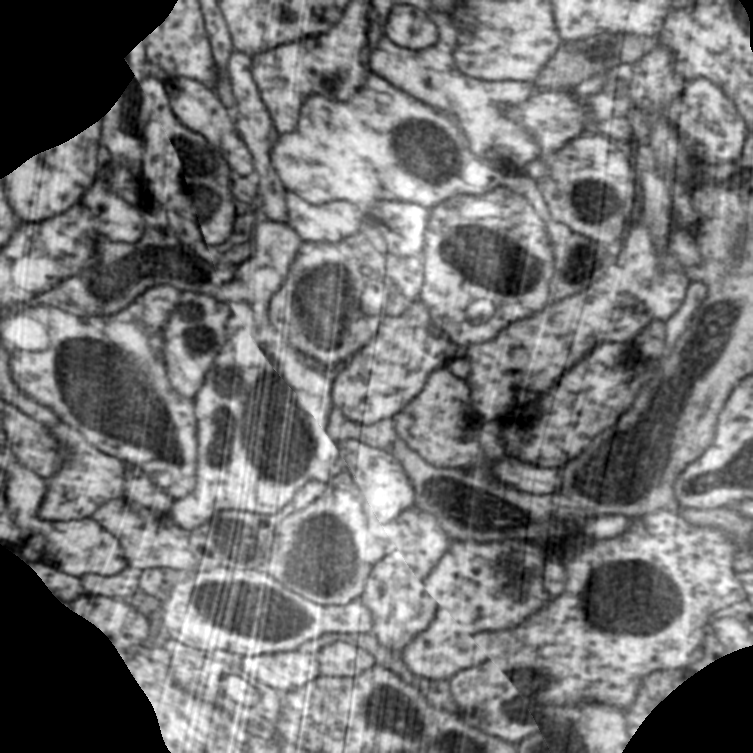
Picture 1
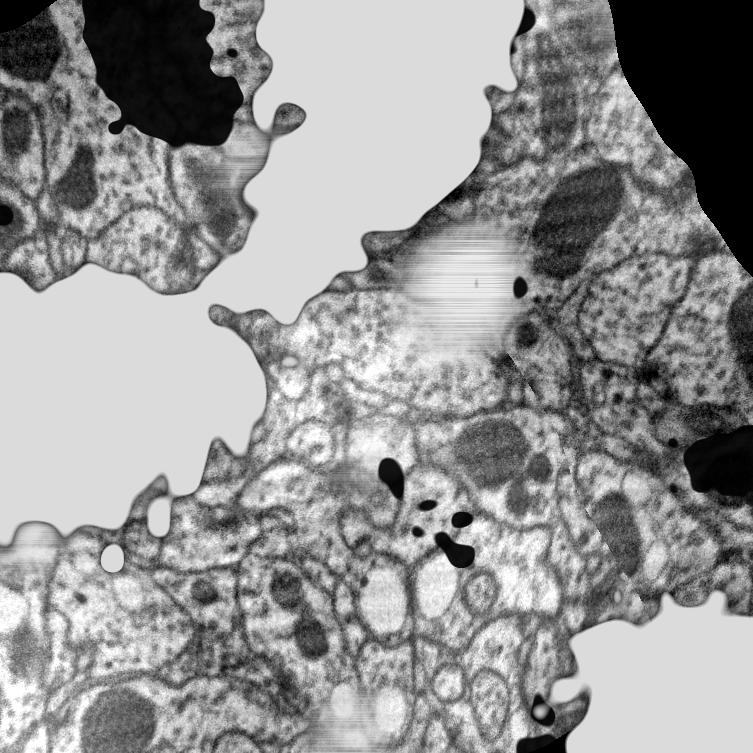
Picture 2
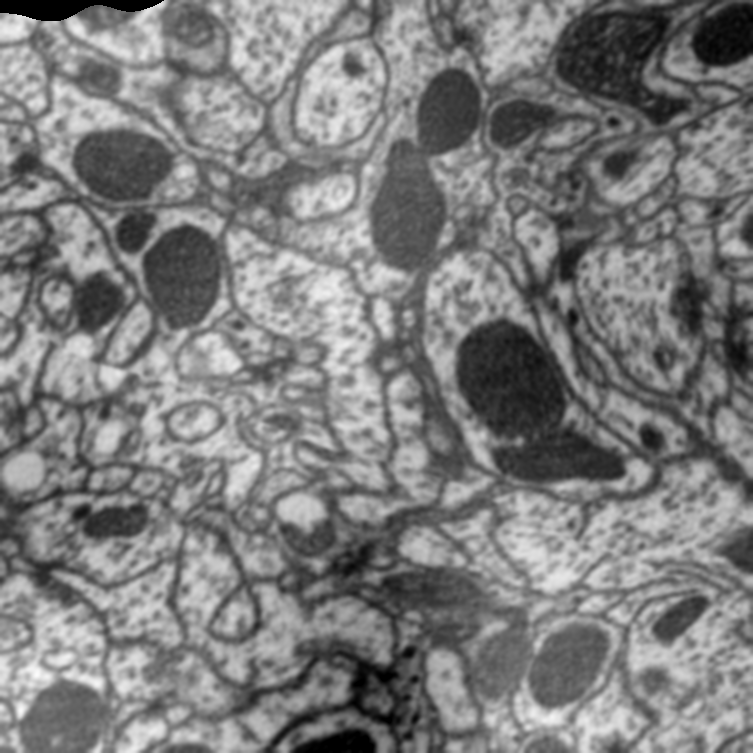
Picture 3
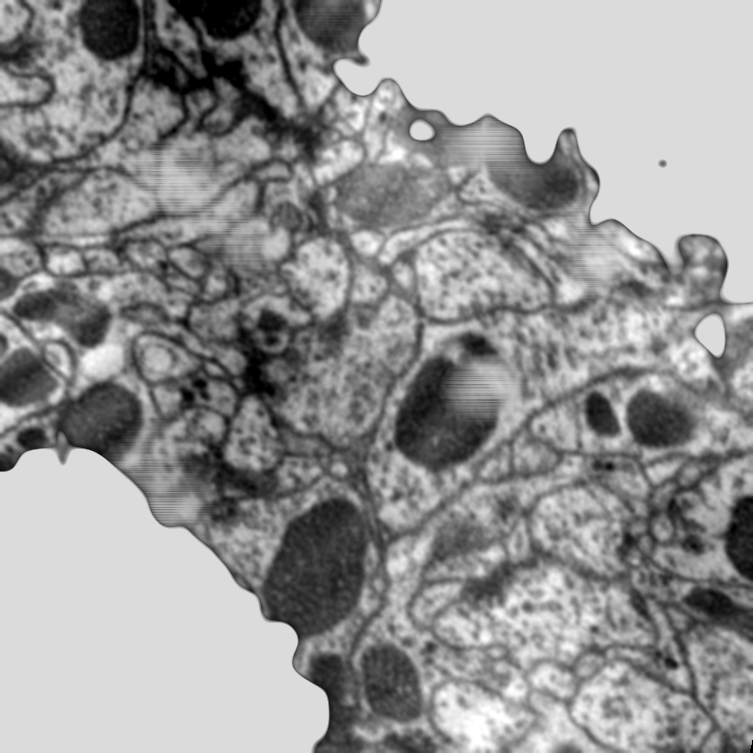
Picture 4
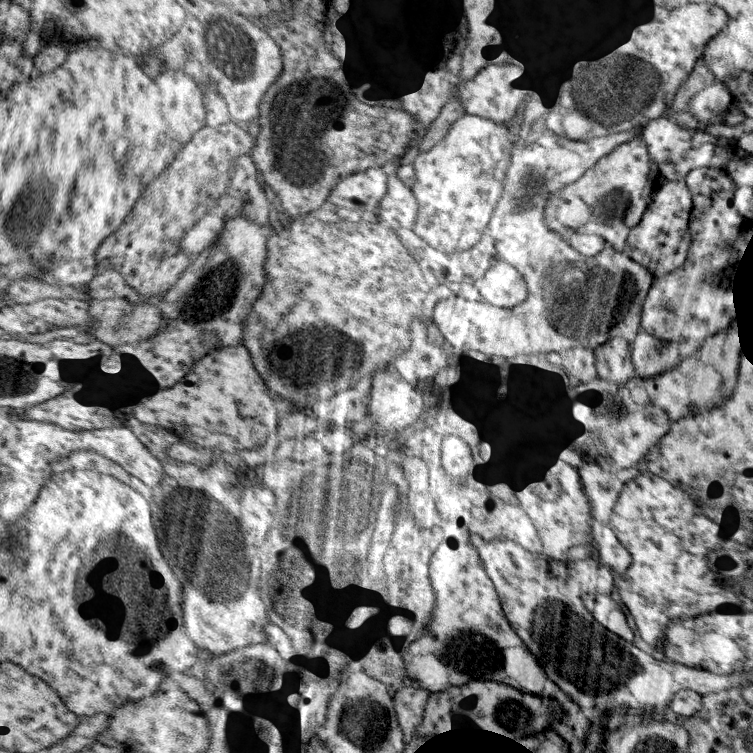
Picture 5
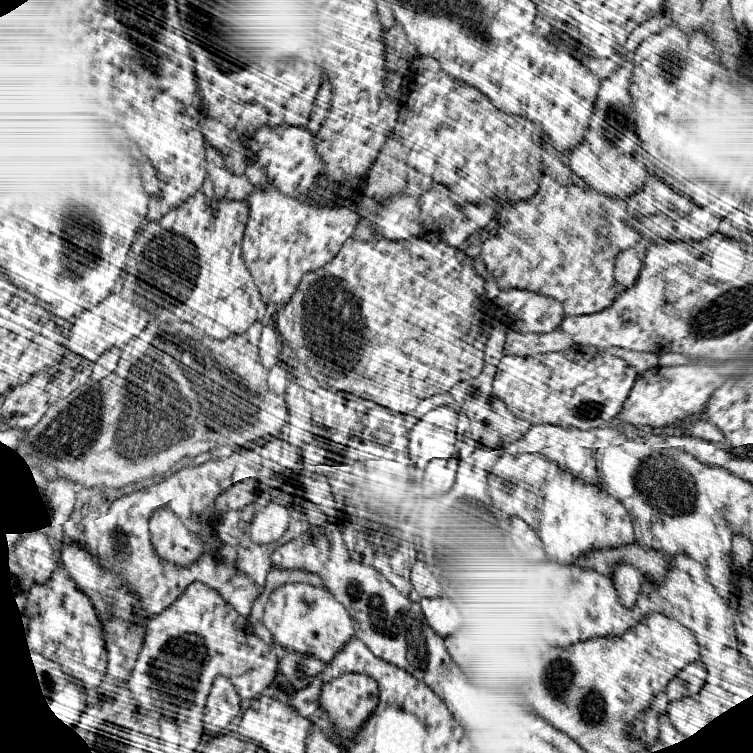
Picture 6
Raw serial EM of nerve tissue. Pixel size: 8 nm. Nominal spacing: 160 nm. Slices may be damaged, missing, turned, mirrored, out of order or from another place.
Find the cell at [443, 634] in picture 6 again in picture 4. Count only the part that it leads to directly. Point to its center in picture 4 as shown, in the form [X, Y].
[62, 261]

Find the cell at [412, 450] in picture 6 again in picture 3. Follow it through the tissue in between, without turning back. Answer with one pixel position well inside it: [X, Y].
[174, 255]

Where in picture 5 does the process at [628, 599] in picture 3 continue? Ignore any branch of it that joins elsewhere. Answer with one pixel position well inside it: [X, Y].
[91, 461]

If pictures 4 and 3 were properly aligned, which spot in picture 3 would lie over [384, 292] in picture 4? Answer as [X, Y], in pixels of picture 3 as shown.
[474, 514]

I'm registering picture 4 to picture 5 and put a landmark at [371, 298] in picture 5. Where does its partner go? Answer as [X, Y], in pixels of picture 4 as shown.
[305, 366]

